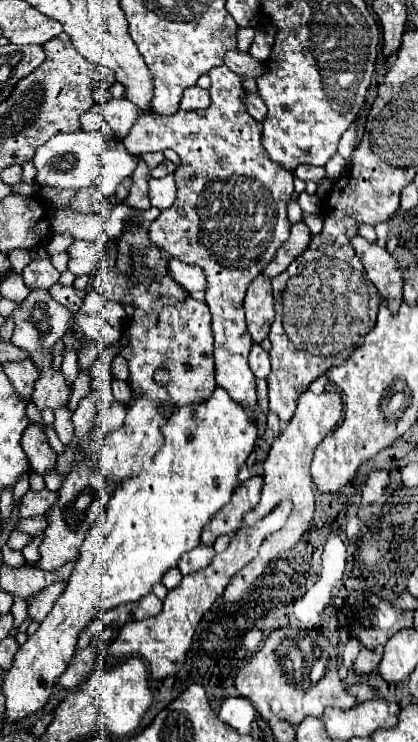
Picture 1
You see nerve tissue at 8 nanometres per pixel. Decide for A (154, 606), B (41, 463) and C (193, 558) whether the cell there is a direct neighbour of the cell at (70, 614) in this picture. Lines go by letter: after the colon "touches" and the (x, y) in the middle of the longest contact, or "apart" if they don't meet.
A: touches (142, 596)
B: apart
C: touches (187, 552)

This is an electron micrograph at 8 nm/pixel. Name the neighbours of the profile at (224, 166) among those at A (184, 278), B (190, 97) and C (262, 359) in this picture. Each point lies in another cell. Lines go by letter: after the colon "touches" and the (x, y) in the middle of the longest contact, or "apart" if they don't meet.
A: touches (192, 264)
B: touches (199, 109)
C: touches (248, 362)

